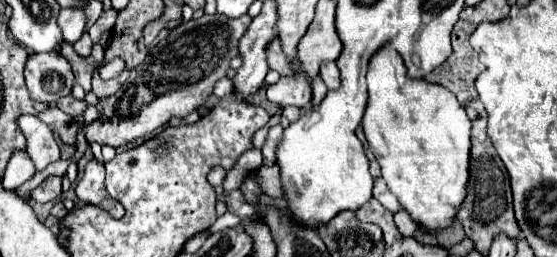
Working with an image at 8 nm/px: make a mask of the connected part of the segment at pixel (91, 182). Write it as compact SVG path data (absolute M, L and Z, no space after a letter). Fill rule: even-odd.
M95 159L89 161L83 179L75 187L75 193L77 193L79 201L83 201L87 205L97 205L97 207L105 209L115 219L121 219L125 215L123 205L117 203L115 199L111 199L111 195L107 193L107 189L105 189L105 169Z

